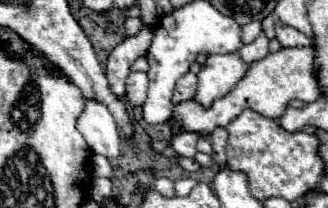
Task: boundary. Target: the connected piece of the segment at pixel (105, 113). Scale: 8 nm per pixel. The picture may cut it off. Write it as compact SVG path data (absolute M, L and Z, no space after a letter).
M86 100L86 106L76 122L94 154L116 158L120 154L120 134L110 110L98 100Z

